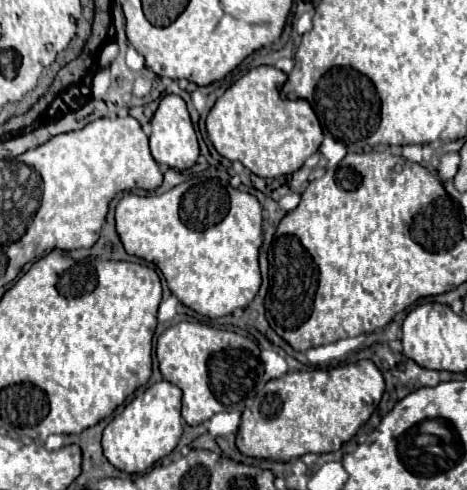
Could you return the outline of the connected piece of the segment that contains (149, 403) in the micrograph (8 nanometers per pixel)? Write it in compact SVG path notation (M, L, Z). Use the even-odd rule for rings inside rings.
M169 381L151 385L143 395L125 405L121 413L103 431L103 453L113 467L123 473L143 473L161 457L167 457L179 443L181 423L181 389Z

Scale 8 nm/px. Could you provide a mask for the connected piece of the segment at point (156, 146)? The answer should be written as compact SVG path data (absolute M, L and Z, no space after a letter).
M165 95L151 119L151 155L159 165L167 165L175 171L185 171L195 165L199 157L199 145L195 137L195 129L191 125L185 101L177 95Z

